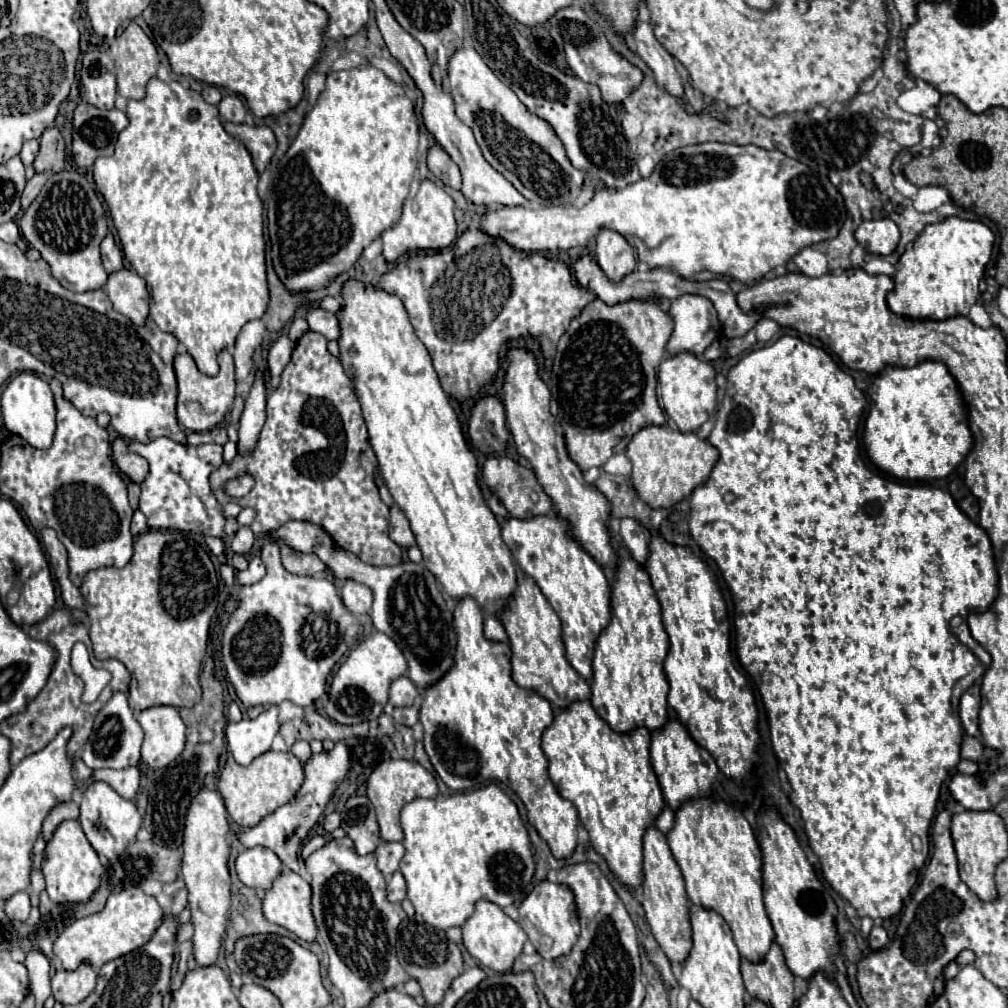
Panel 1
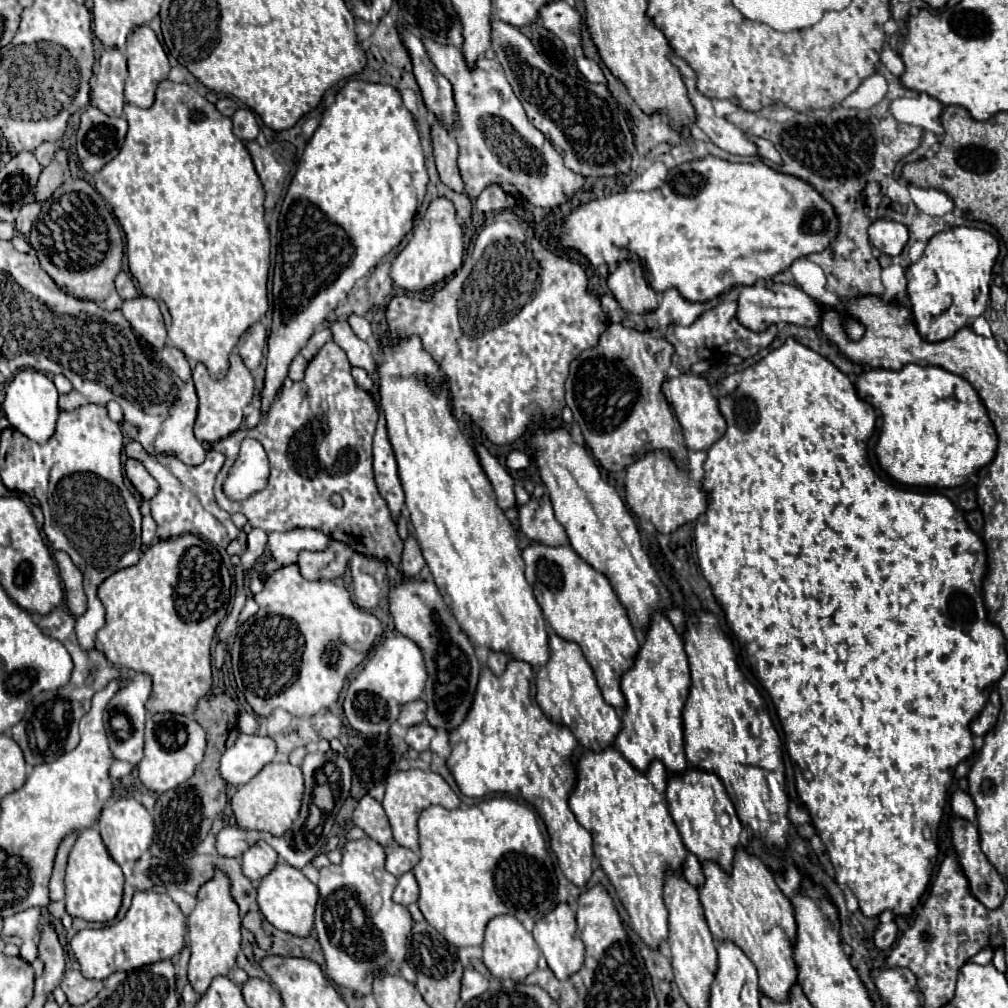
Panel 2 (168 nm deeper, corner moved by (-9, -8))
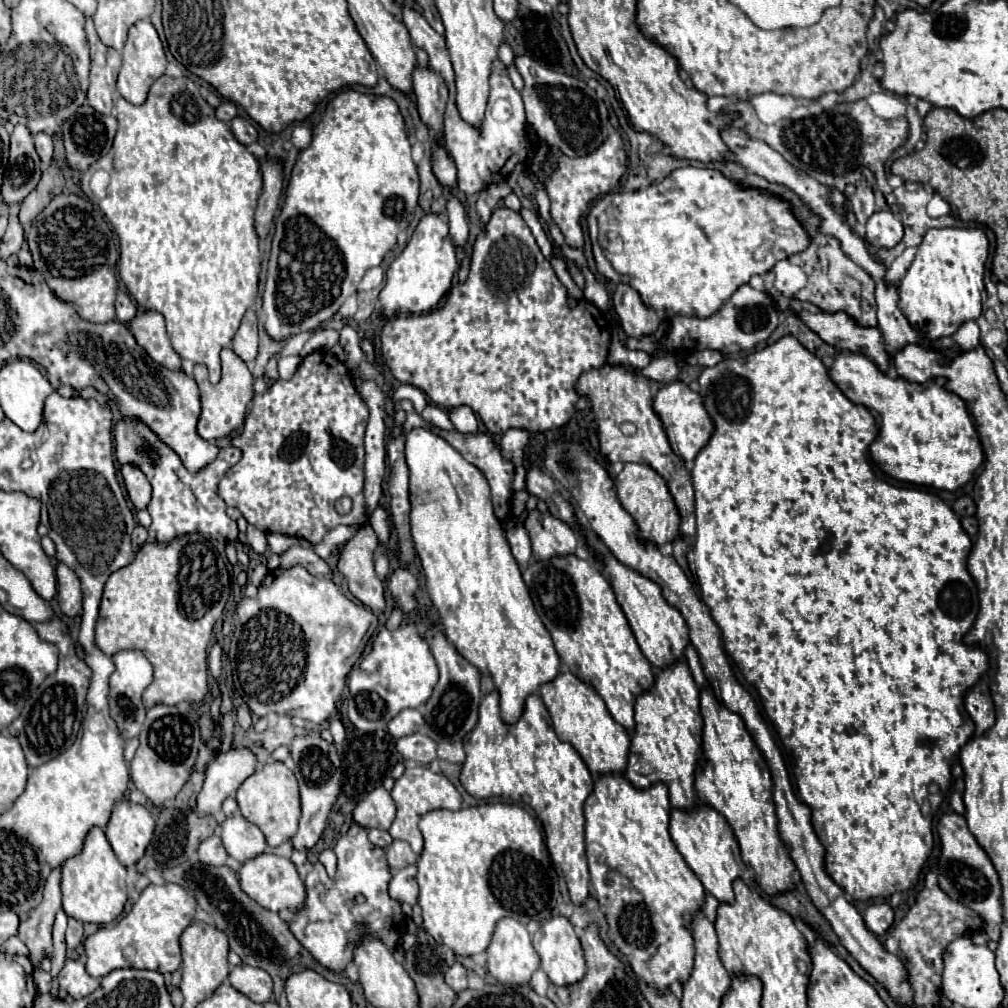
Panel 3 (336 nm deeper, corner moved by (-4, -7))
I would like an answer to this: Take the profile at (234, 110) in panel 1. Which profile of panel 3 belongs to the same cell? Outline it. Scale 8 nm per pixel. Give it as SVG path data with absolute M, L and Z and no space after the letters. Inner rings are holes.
M235 118L233 122L231 122L231 130L233 130L233 134L235 134L235 138L241 142L241 144L245 144L245 146L249 146L249 144L253 144L255 140L257 140L257 130L255 130L255 126L249 122L249 120L245 120L245 118Z

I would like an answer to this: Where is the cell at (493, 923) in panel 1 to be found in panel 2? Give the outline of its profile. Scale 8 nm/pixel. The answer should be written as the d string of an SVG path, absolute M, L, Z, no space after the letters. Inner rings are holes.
M498 915L488 921L482 951L484 951L482 961L488 967L488 971L492 973L492 977L496 977L496 979L516 979L516 981L524 979L526 975L530 975L536 969L538 957L540 957L540 949L534 941L532 933L528 933L524 929L524 925L512 915Z

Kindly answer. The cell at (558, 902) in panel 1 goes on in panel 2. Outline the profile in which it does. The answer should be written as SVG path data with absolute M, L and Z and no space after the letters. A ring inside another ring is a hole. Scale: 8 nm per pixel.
M560 903L536 921L534 939L558 979L566 979L582 967L584 943L580 939L574 911Z

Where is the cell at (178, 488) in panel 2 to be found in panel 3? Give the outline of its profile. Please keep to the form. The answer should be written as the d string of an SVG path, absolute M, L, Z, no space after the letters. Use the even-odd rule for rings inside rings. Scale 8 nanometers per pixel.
M135 418L117 420L115 428L113 428L113 438L115 438L117 462L137 466L153 486L153 498L147 506L147 510L153 518L153 522L149 526L151 540L155 540L159 544L169 544L171 540L191 534L191 532L211 536L219 542L237 540L237 534L239 534L237 524L235 524L235 520L231 520L225 514L227 506L217 494L219 480L239 460L239 458L235 458L235 454L237 454L235 446L223 444L219 456L209 466L205 466L203 470L193 474L193 472L185 470L179 456L171 448L167 448L167 444L163 444L159 440L159 436L155 436L155 432L151 432L151 428L147 428L141 420L135 420Z

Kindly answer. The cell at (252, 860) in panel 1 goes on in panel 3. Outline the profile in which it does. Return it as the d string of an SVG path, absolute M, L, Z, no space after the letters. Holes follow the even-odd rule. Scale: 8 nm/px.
M241 814L225 816L221 822L221 840L229 856L233 856L237 862L251 860L257 854L263 854L267 848L263 832Z

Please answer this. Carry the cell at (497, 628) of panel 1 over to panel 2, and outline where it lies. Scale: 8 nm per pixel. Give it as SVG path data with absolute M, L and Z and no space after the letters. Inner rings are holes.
M490 651L486 665L490 667L490 671L492 671L492 673L500 675L500 673L506 669L506 663L508 663L508 661L510 661L510 657L508 657L506 653L496 653L496 651Z

